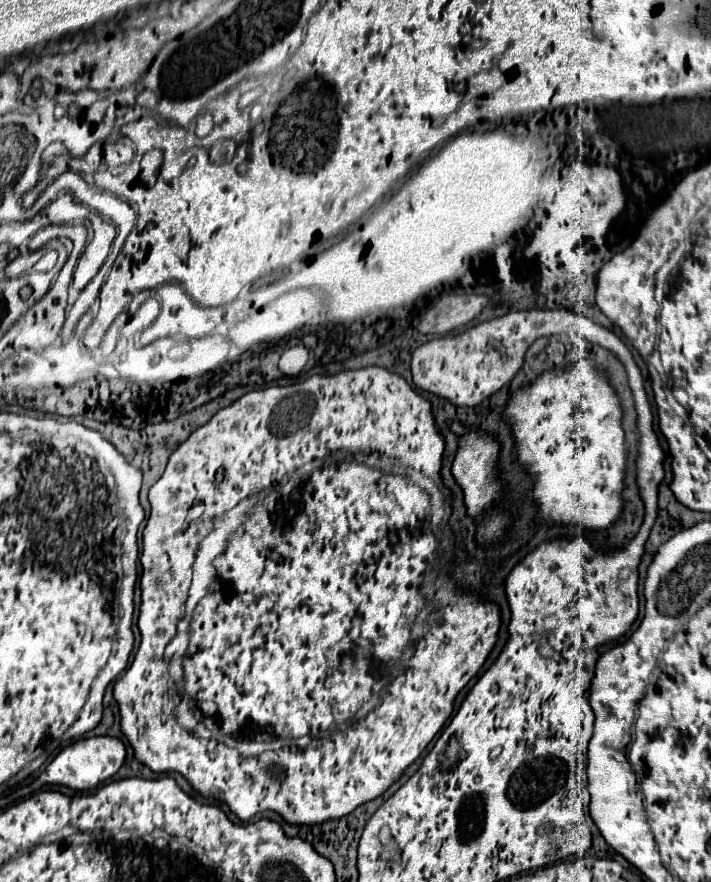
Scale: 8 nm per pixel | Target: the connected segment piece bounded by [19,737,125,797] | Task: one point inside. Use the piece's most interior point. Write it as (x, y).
(84, 764)

